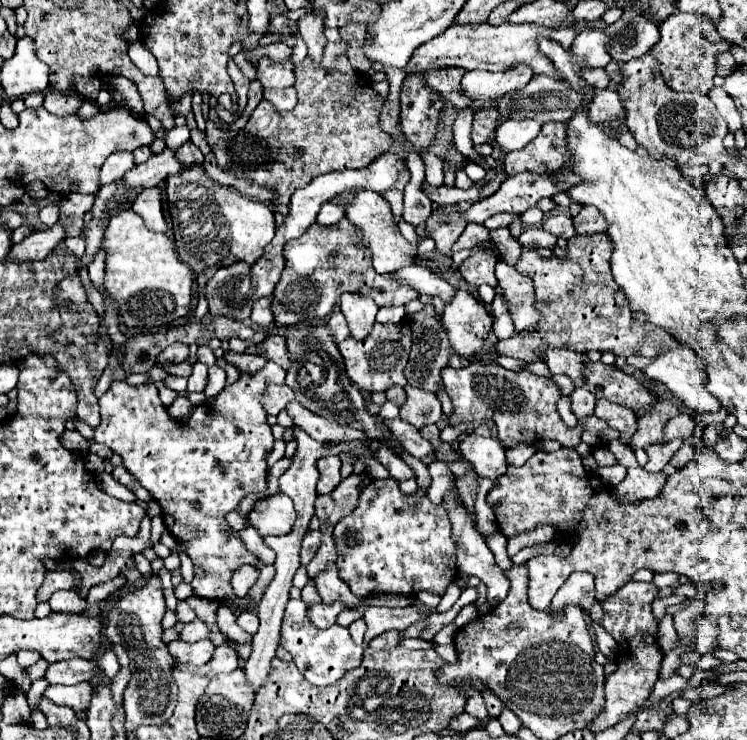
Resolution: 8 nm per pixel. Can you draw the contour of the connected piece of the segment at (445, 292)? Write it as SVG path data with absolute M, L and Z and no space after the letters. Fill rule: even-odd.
M412 264L406 266L398 272L392 274L396 280L402 280L410 286L414 286L416 290L430 294L430 296L438 296L442 302L448 302L448 298L452 298L452 294L456 294L456 288L450 286L442 276L438 276L436 272L430 270L430 266L426 264Z

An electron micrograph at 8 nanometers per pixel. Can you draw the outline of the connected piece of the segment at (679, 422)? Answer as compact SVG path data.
M678 414L676 418L668 420L668 424L664 426L664 440L666 442L676 440L676 438L684 440L684 438L692 436L694 426L696 426L696 420L690 414Z

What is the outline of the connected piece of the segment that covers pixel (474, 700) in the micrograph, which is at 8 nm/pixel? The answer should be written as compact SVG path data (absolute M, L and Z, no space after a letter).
M464 686L462 690L466 692L466 698L468 698L466 712L472 714L472 716L476 716L480 722L486 722L488 720L488 712L486 712L486 706L484 706L484 700L482 700L480 692L474 690L474 688L470 688L470 686Z

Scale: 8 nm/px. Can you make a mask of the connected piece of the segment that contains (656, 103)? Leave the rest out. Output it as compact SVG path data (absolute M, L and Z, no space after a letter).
M644 54L632 62L624 62L620 72L624 78L618 86L618 94L628 112L628 128L636 142L644 146L650 156L672 158L678 168L710 164L714 160L730 160L730 156L726 156L726 148L722 146L722 140L728 134L728 124L716 112L716 106L708 96L694 92L672 92L660 76L656 58L650 54Z

